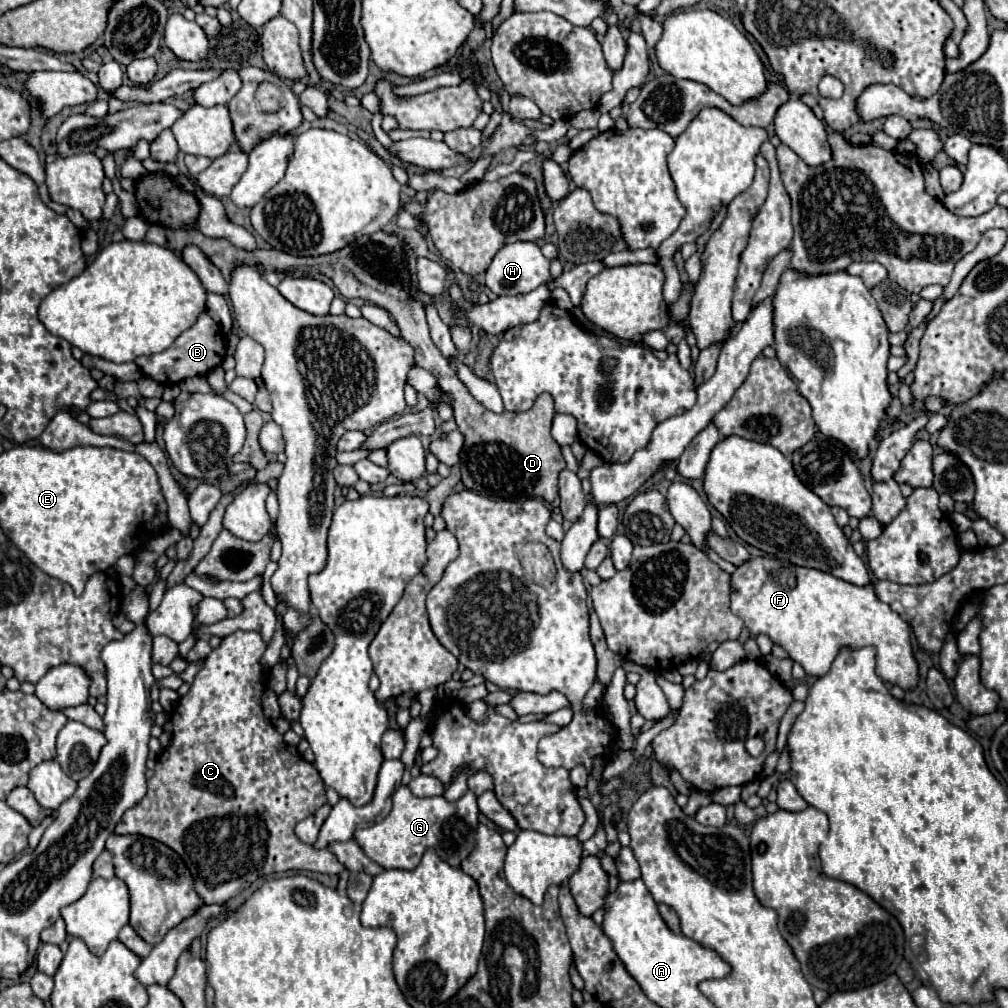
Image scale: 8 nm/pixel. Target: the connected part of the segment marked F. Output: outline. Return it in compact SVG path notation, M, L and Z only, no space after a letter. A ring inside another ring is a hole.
M752 558L736 568L732 574L732 612L744 620L744 626L754 634L766 634L772 638L774 644L782 646L794 662L798 662L806 674L810 676L824 676L828 674L836 654L848 644L852 650L858 650L866 644L876 644L876 674L890 684L898 684L902 690L914 690L920 682L918 662L912 652L910 644L910 626L890 610L888 604L876 598L874 586L854 586L844 582L832 574L794 566L784 560L776 558Z

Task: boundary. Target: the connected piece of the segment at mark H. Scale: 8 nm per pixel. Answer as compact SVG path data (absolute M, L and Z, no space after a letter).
M514 242L496 252L492 264L486 270L486 286L502 296L502 294L524 294L536 290L540 284L550 280L550 260L540 252L536 242Z

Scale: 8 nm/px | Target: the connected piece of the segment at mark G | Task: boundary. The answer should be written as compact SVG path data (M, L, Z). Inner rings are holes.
M400 786L394 792L392 812L374 826L358 828L354 832L354 838L366 856L386 870L414 870L426 850L436 850L438 858L444 858L444 862L448 862L452 868L460 868L462 860L468 858L468 854L472 854L476 848L478 814L476 794L470 790L462 798L450 802L444 796L418 798L408 790L408 786Z

